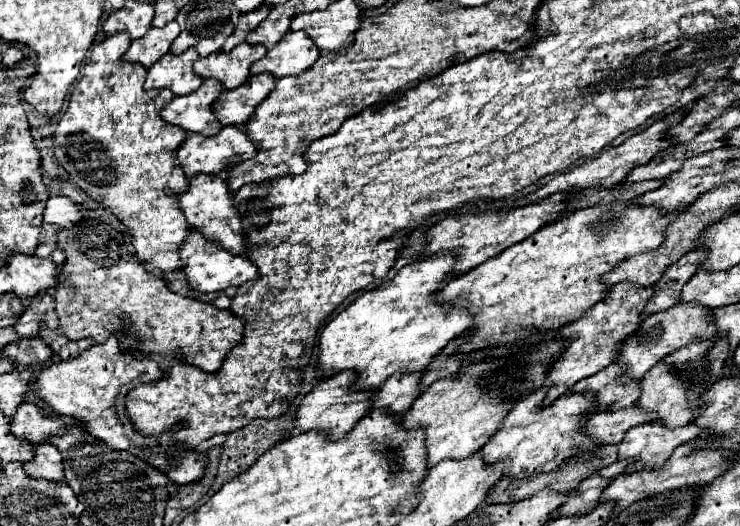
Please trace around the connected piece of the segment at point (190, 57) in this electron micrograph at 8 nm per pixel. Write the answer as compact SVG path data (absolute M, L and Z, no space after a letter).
M186 50L184 54L176 56L176 54L168 54L162 56L150 70L148 70L148 78L144 88L152 90L152 88L170 88L176 96L184 96L188 92L196 92L196 88L200 88L202 78L196 76L196 72L192 70L192 64L198 60L198 52Z

